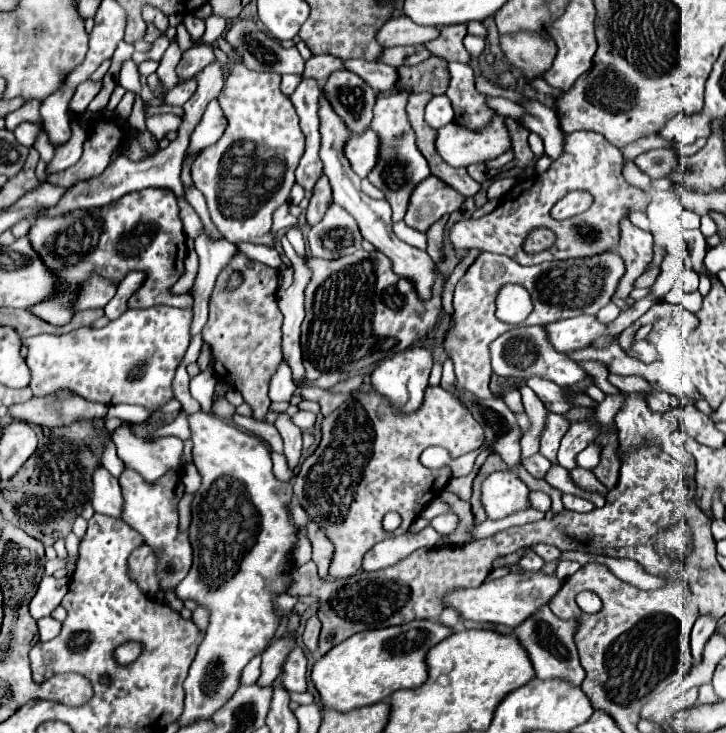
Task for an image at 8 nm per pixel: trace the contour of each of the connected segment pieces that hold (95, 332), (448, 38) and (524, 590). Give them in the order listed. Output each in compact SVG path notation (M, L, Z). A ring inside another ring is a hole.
M154 306L144 310L126 310L120 318L112 320L104 328L78 328L68 334L38 334L26 338L28 346L28 368L30 368L30 388L34 396L44 396L58 392L60 388L70 388L72 392L84 396L86 400L112 404L138 404L150 414L160 412L164 404L174 398L172 380L176 368L180 366L188 344L190 344L190 322L194 314L190 308L172 308L172 306Z
M466 24L464 26L444 26L440 28L440 36L436 40L426 42L428 50L447 62L468 62L468 52L462 46L462 38L466 36Z
M522 572L522 574L508 574L504 578L486 580L478 588L464 588L450 592L444 598L444 606L456 608L464 620L476 620L476 622L494 622L494 624L506 624L510 628L518 628L534 610L540 610L542 606L550 604L554 594L562 588L562 580L556 576L548 576L542 572Z

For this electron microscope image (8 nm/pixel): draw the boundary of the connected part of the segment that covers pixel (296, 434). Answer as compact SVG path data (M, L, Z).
M284 412L274 424L278 432L284 438L284 456L288 460L288 468L294 472L294 468L300 464L302 456L302 430L290 422L290 416Z

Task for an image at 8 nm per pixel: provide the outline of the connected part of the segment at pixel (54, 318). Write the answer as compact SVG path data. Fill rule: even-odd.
M62 294L62 296L58 296L58 298L54 298L52 304L50 304L50 300L48 300L48 302L42 302L42 304L38 304L38 306L32 306L30 312L34 312L38 318L46 320L48 324L64 326L64 324L68 324L70 318L72 318L72 310L70 310L70 306L66 306L66 304L70 304L70 302L64 302L64 294Z

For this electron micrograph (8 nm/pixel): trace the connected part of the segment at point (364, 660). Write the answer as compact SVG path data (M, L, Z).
M414 620L402 626L358 632L334 646L312 668L312 682L320 692L324 708L348 712L388 700L400 688L418 688L428 678L426 654L436 642L454 634L452 628L436 620Z

